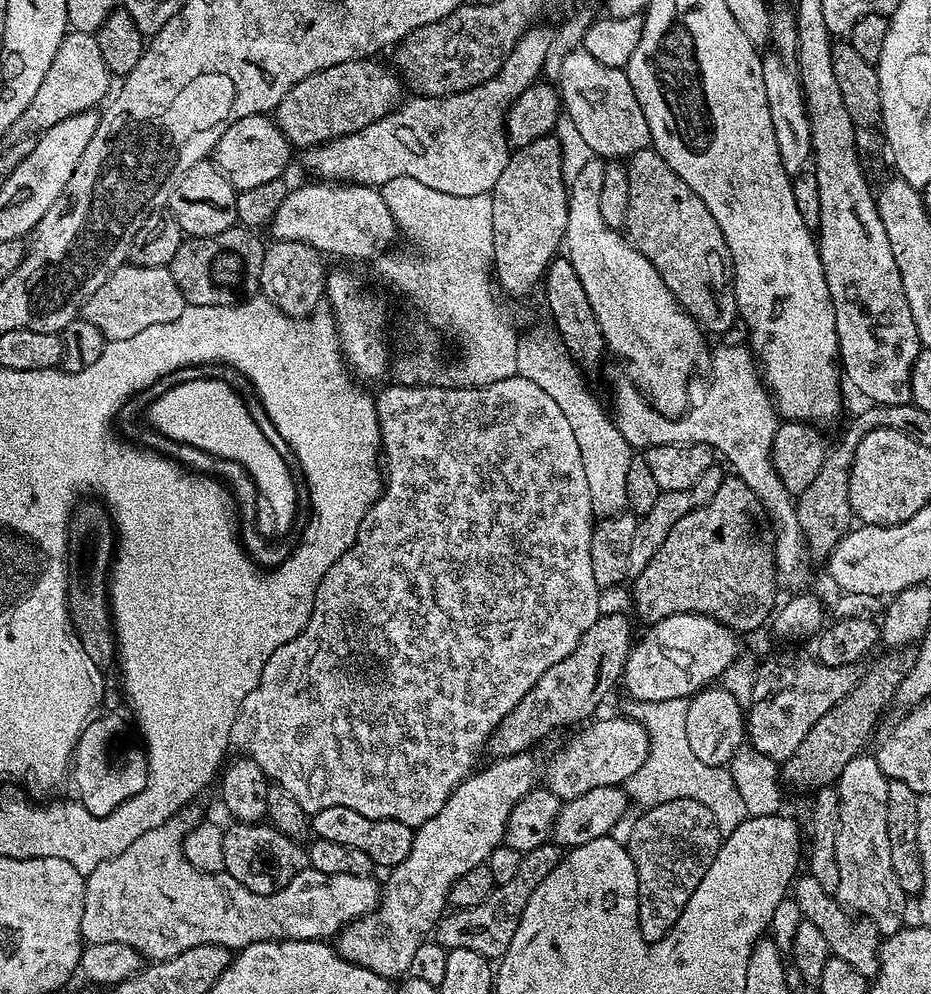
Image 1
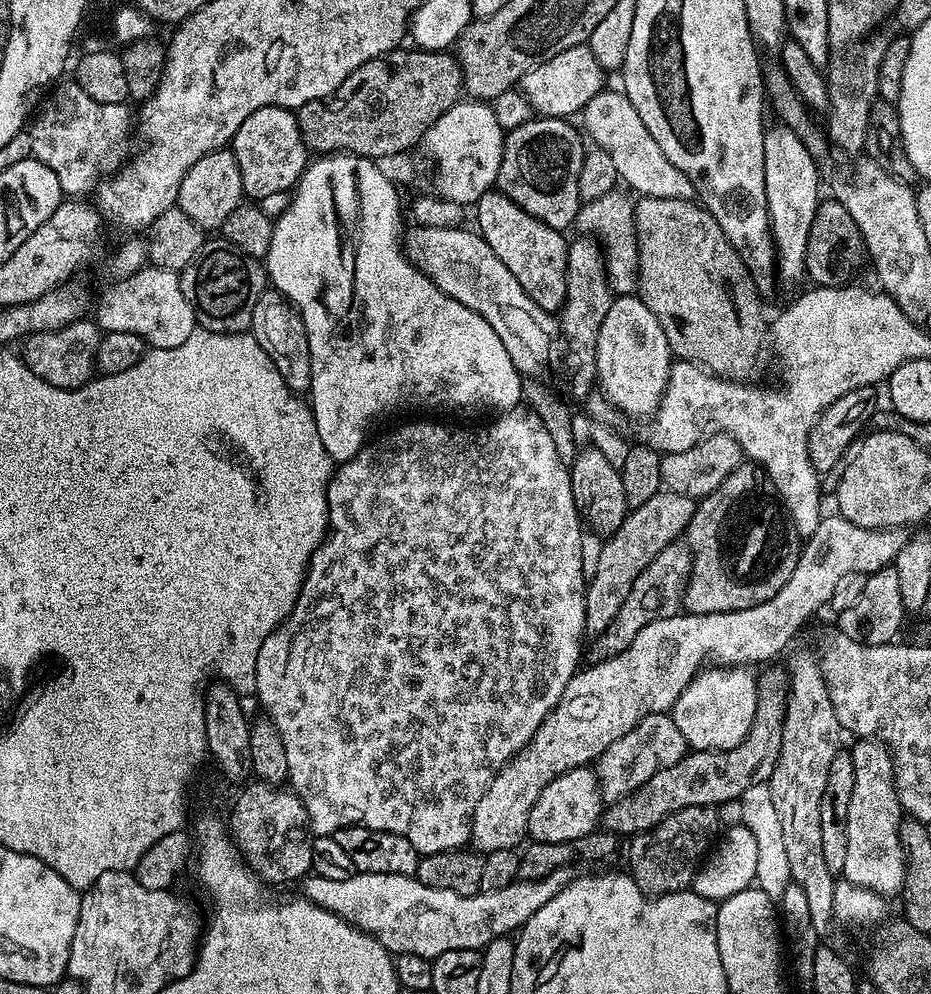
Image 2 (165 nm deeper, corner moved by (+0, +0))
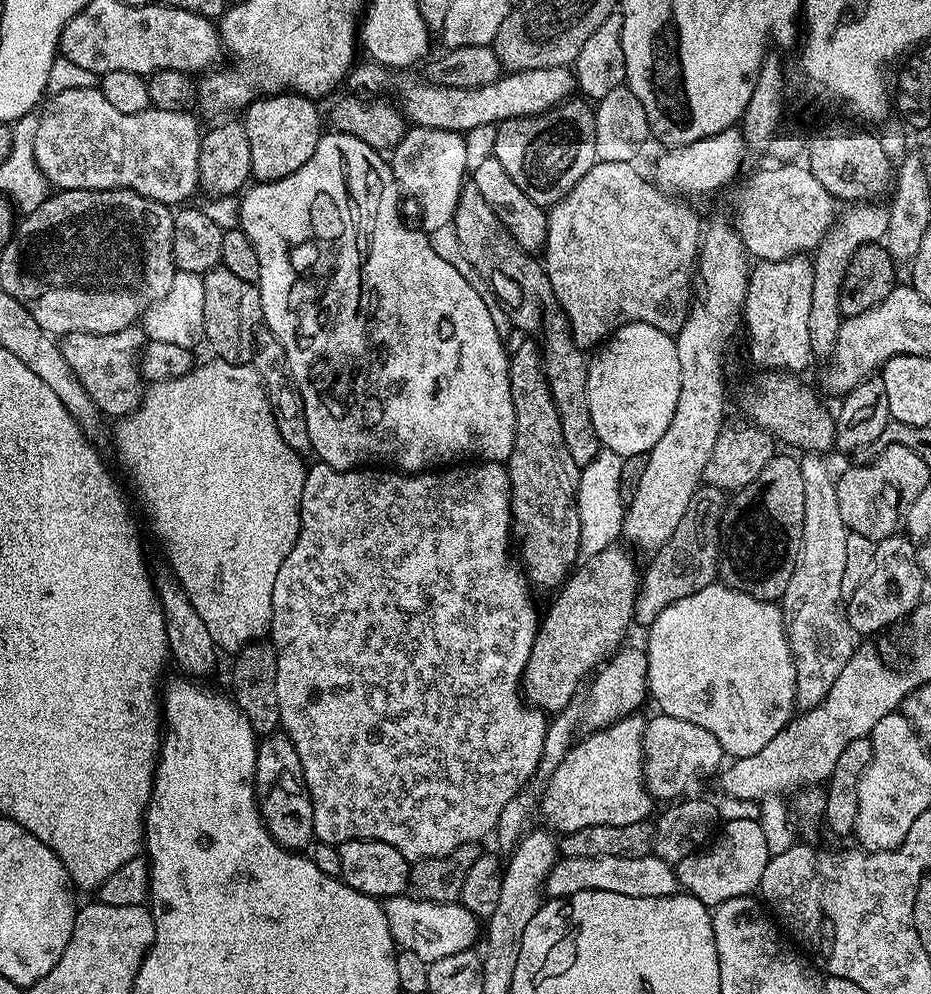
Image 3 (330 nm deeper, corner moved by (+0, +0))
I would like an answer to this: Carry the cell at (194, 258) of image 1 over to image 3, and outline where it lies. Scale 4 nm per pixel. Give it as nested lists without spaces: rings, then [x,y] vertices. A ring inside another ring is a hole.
[[[222,266],[203,273],[206,286],[206,318],[204,340],[219,359],[231,364],[252,364],[256,350],[256,334],[264,315],[260,305],[260,290],[256,284],[237,278]]]

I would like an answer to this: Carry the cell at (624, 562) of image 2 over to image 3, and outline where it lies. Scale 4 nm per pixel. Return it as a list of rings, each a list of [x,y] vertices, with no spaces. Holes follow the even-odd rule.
[[[620,546],[607,548],[602,550],[602,554],[594,554],[577,563],[574,571],[555,593],[556,601],[549,606],[548,613],[543,613],[534,650],[530,652],[530,662],[526,662],[522,695],[531,707],[545,714],[555,714],[563,712],[573,703],[580,683],[584,679],[587,681],[625,643],[624,635],[628,627],[634,624],[637,591],[638,568],[636,572],[635,562]]]

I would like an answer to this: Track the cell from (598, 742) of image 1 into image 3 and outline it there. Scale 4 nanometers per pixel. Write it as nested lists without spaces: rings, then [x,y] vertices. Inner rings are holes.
[[[656,714],[653,720],[649,719],[645,723],[644,784],[648,787],[648,793],[653,801],[672,802],[683,797],[687,793],[684,791],[699,776],[712,771],[715,773],[721,767],[720,759],[725,759],[725,756],[714,734],[710,734],[708,730],[702,730],[702,726],[694,726],[694,722],[682,722],[682,718]]]

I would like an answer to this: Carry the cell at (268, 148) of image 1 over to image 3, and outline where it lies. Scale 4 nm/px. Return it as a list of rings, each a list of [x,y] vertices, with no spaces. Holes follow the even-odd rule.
[[[294,92],[265,94],[252,101],[242,112],[246,139],[250,141],[250,166],[257,181],[277,180],[294,174],[318,146],[322,135],[317,101],[311,96],[298,96]]]

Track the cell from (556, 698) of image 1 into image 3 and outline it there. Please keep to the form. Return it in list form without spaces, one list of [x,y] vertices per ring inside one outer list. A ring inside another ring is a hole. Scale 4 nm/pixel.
[[[707,486],[697,488],[694,498],[686,510],[686,514],[682,514],[682,522],[678,522],[672,537],[651,557],[652,562],[649,564],[648,569],[645,572],[643,569],[642,579],[638,584],[636,607],[634,609],[634,620],[637,625],[652,625],[658,618],[658,614],[662,614],[662,610],[666,610],[666,606],[678,602],[678,598],[686,598],[706,586],[717,583],[722,559],[720,518],[724,515],[725,507],[726,496],[720,489]]]

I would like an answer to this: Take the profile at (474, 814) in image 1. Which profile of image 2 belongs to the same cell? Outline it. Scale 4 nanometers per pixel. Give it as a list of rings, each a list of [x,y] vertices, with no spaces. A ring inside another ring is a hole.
[[[821,515],[818,530],[814,530],[814,534],[803,541],[798,566],[794,566],[794,574],[790,574],[786,586],[782,586],[782,590],[778,590],[774,598],[737,612],[715,612],[705,616],[677,614],[655,620],[638,630],[638,638],[634,638],[634,642],[630,642],[626,650],[614,654],[608,660],[589,663],[589,668],[581,667],[576,675],[570,678],[562,698],[554,706],[552,713],[544,719],[534,738],[530,738],[525,748],[509,760],[489,782],[474,810],[471,847],[481,854],[487,854],[494,850],[515,849],[516,844],[520,843],[523,845],[528,836],[530,810],[534,810],[538,794],[542,794],[542,790],[546,790],[546,786],[550,786],[554,778],[599,760],[611,744],[618,742],[622,734],[630,734],[630,730],[634,730],[634,726],[638,726],[642,718],[655,712],[667,713],[678,702],[682,690],[690,686],[696,673],[705,667],[704,659],[707,656],[716,666],[757,666],[756,664],[763,665],[765,662],[775,661],[772,659],[795,638],[796,631],[804,624],[804,619],[831,601],[834,586],[838,586],[838,582],[846,578],[846,574],[871,574],[889,567],[910,537],[902,528],[863,528],[854,526],[854,522],[844,516],[831,515]]]

